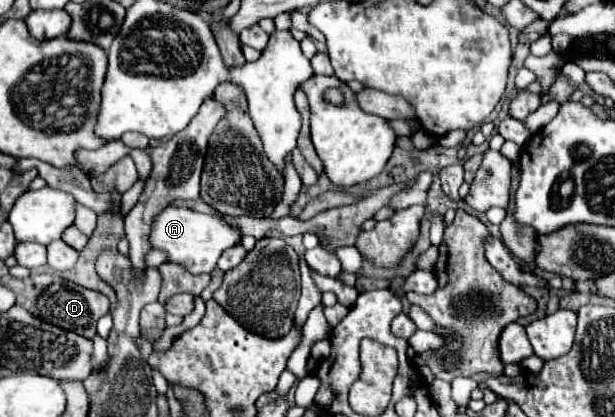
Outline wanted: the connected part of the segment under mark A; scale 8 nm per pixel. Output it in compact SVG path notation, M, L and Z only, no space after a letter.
M168 206L152 220L152 230L150 230L148 242L152 248L166 252L168 262L176 262L182 268L188 268L188 272L192 272L192 274L206 274L206 272L212 272L222 250L234 246L238 240L240 240L240 234L216 216L200 214L200 212L194 212L188 208Z

